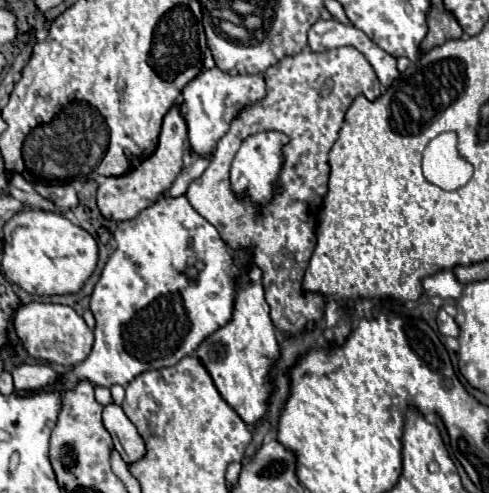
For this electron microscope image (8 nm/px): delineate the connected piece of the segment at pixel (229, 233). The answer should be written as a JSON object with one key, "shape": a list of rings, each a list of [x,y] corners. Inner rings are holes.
{"shape":[[[350,46],[334,48],[334,50],[328,50],[322,54],[316,54],[316,52],[310,52],[308,48],[304,48],[300,54],[288,56],[284,60],[280,60],[278,64],[270,66],[262,74],[262,78],[266,80],[266,96],[258,104],[240,112],[240,116],[232,122],[228,134],[218,142],[216,152],[210,158],[210,166],[198,180],[194,180],[190,184],[186,196],[188,196],[188,202],[192,204],[192,208],[200,216],[204,216],[210,224],[216,226],[222,240],[234,252],[234,258],[238,260],[242,270],[248,264],[258,266],[262,270],[262,286],[266,292],[266,300],[270,304],[272,324],[278,328],[282,338],[292,338],[296,334],[302,334],[308,322],[316,324],[322,318],[324,306],[326,306],[326,300],[320,294],[304,294],[302,292],[302,276],[304,276],[304,270],[312,256],[312,250],[316,246],[316,232],[314,232],[316,220],[318,220],[316,216],[322,208],[322,200],[328,190],[328,172],[330,172],[328,152],[330,152],[334,140],[338,138],[338,128],[342,126],[344,114],[346,114],[348,106],[352,104],[352,100],[360,94],[370,101],[377,99],[380,96],[380,80],[376,78],[370,62],[356,48],[350,48]],[[262,130],[284,132],[290,138],[290,142],[284,148],[284,166],[280,172],[280,188],[282,190],[274,196],[274,200],[268,206],[258,208],[248,198],[238,200],[234,196],[234,192],[230,188],[230,162],[232,162],[234,154],[238,152],[242,140],[246,136],[252,136]]]}

